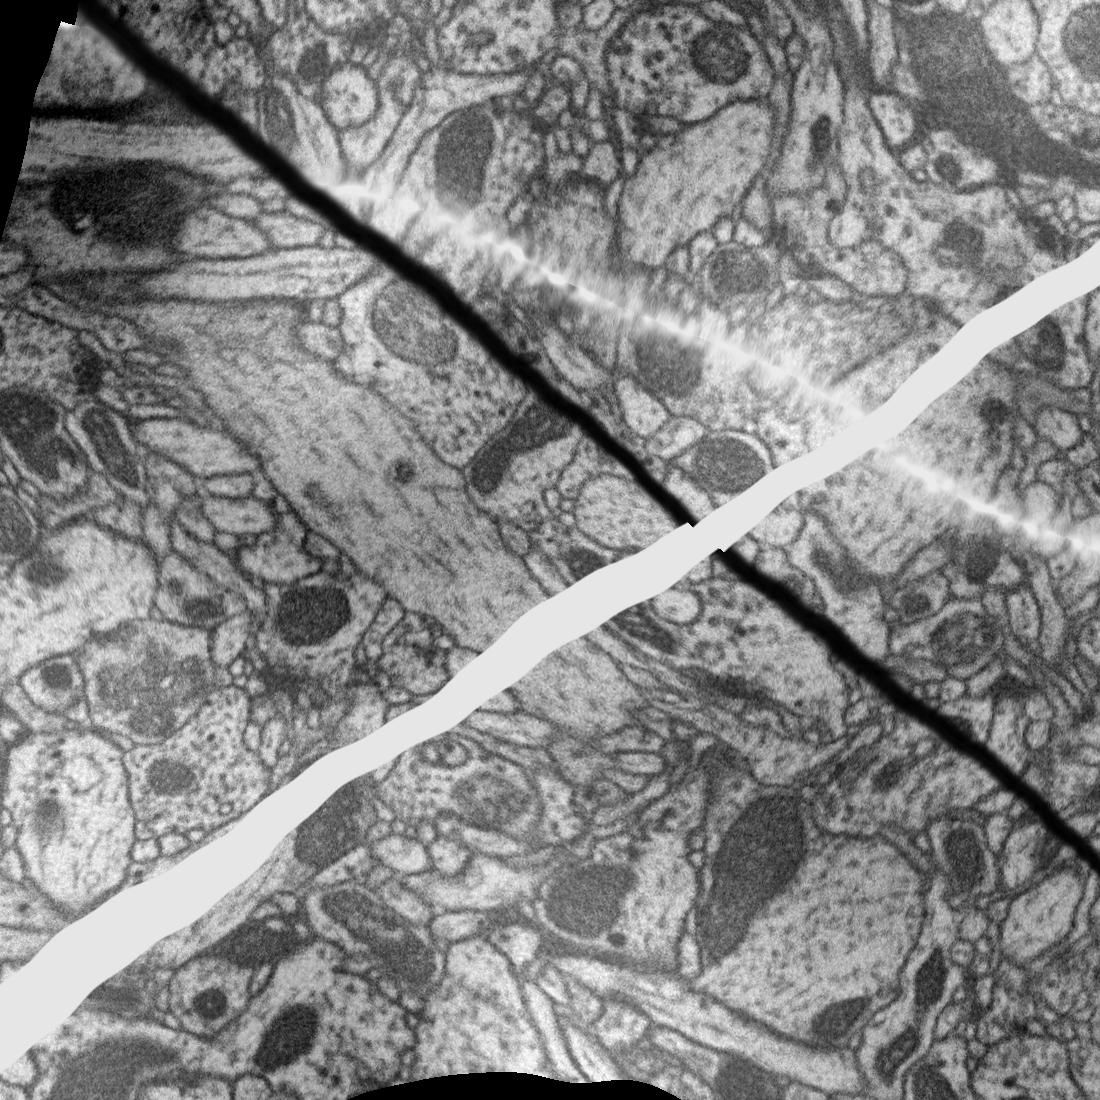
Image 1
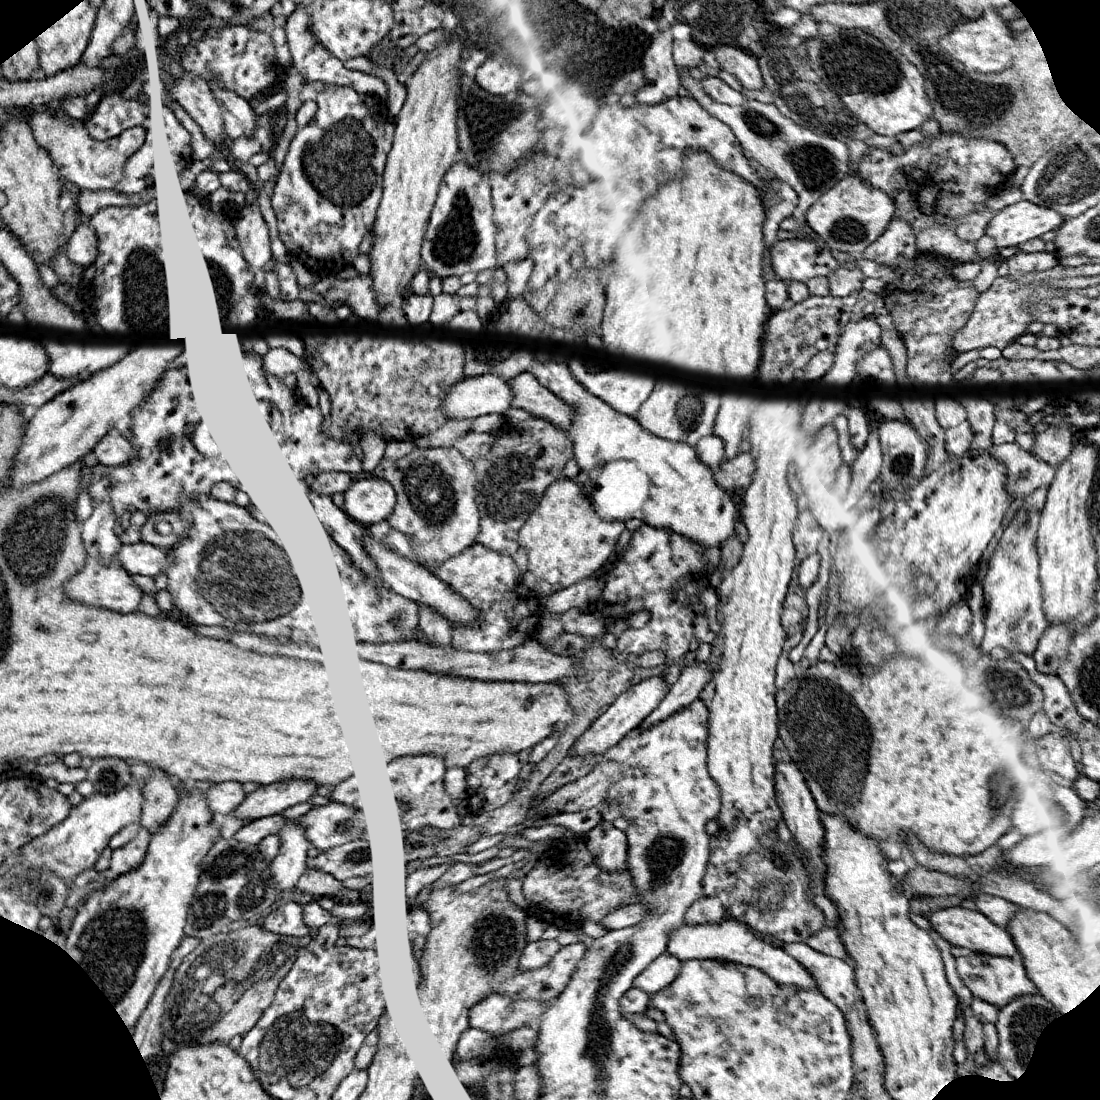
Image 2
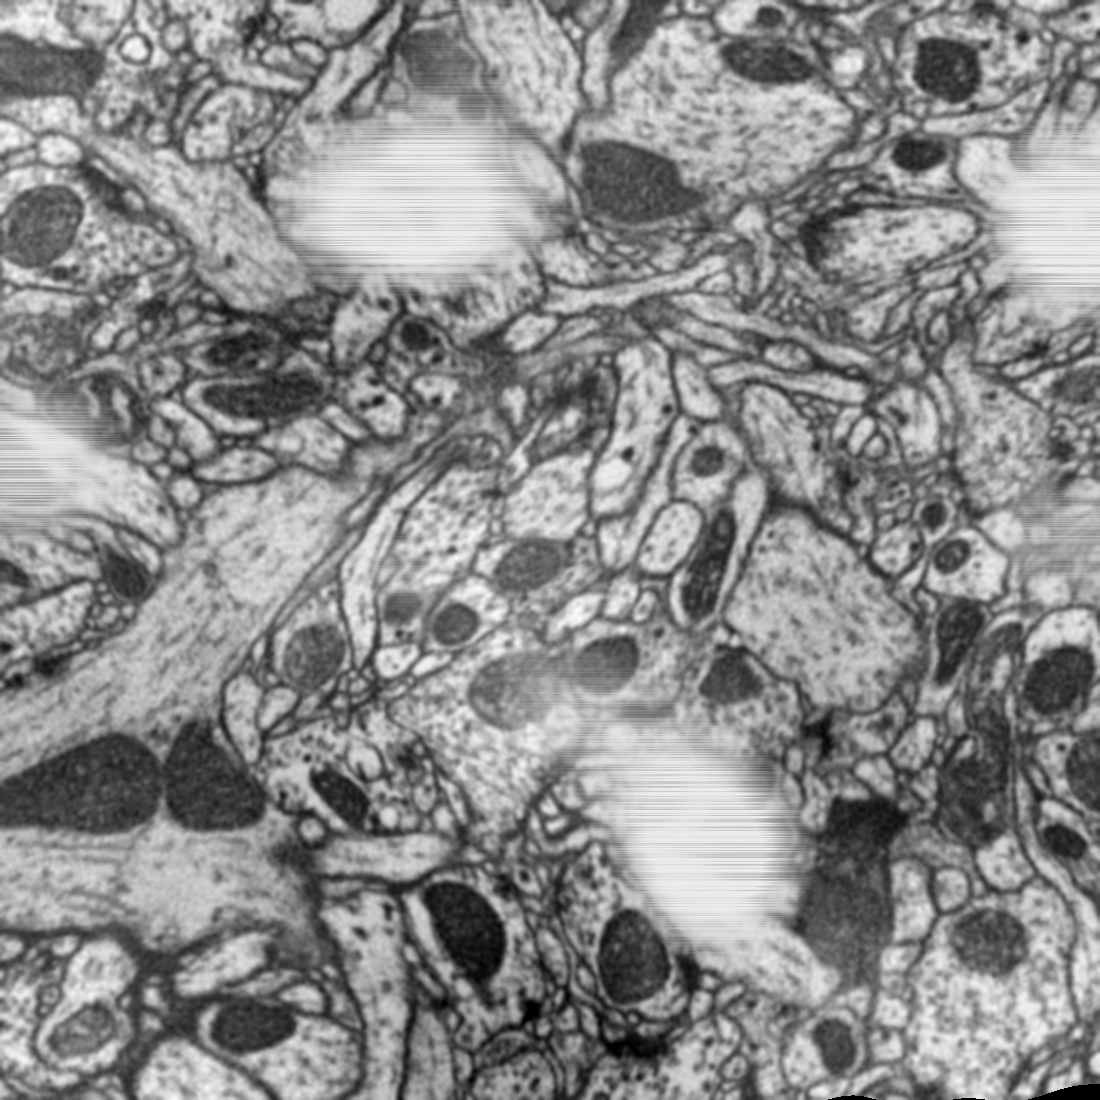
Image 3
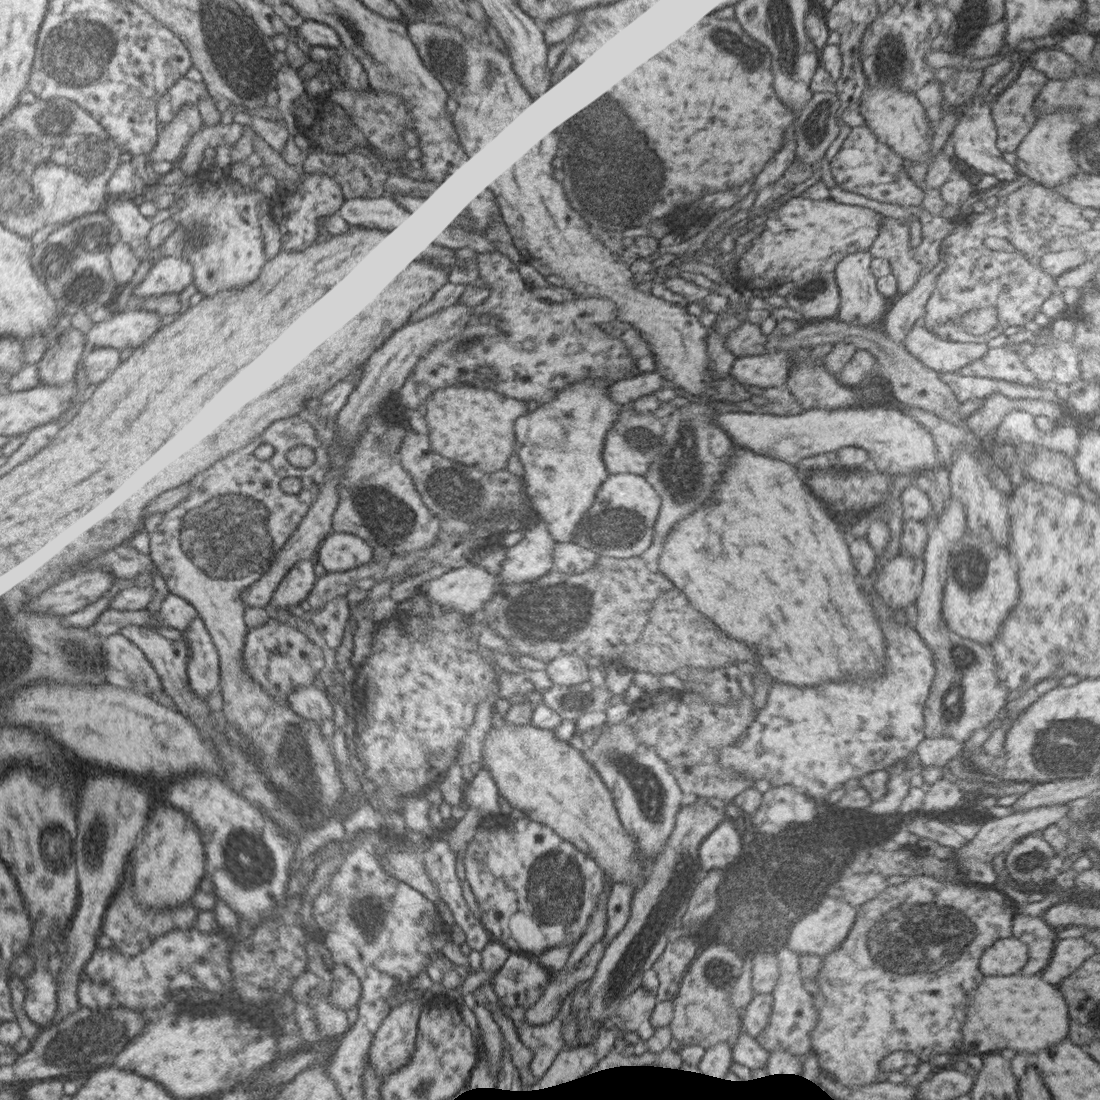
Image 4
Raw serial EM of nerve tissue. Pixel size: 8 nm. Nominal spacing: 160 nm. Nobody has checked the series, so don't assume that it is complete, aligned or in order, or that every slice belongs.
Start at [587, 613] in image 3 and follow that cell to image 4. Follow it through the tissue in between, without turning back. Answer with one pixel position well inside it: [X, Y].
[463, 589]

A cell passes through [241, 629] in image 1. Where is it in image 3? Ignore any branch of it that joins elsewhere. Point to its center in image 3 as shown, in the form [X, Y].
[195, 438]

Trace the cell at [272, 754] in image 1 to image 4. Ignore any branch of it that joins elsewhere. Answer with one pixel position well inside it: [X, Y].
[169, 144]

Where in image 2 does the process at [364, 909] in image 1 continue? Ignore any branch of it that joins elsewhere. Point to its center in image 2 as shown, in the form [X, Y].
[498, 1014]

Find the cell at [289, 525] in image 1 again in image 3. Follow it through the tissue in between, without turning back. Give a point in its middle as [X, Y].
[228, 407]

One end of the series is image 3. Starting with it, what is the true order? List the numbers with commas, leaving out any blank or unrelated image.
3, 2, 4, 1

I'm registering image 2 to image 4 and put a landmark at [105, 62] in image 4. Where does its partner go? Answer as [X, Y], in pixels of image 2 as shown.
[320, 1019]

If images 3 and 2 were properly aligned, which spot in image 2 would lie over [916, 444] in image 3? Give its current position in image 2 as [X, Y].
[859, 350]

